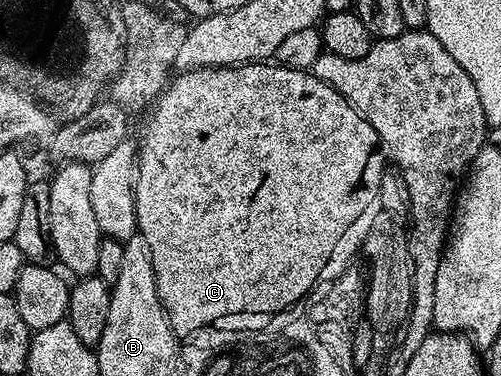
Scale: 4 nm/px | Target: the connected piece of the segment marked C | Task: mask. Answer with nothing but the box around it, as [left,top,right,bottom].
[134,63,384,335]

